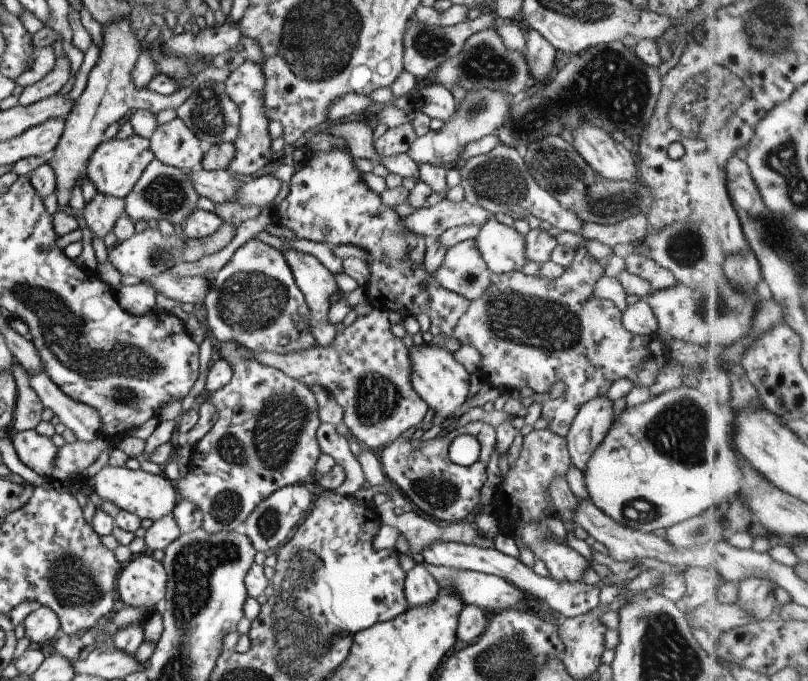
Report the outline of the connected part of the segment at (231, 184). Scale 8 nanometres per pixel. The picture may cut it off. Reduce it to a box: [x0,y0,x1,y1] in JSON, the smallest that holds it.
[190,168,242,204]

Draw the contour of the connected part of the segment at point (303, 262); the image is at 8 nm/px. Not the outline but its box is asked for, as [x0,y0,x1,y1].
[281,248,339,346]

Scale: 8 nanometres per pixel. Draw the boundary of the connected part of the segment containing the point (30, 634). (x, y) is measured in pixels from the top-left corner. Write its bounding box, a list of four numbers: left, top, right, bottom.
[24,607,61,644]

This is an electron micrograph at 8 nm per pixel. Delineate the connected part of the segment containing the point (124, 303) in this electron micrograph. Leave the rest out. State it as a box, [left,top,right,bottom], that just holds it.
[115,284,156,315]

